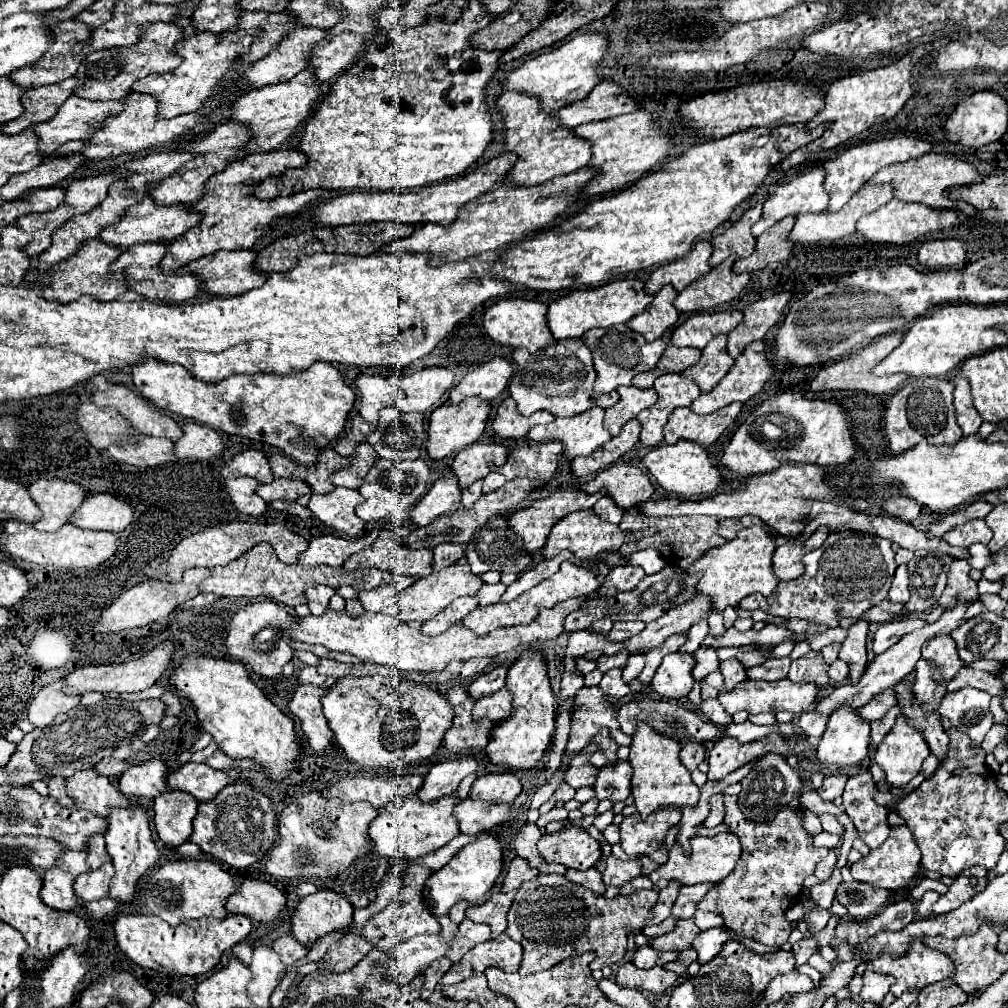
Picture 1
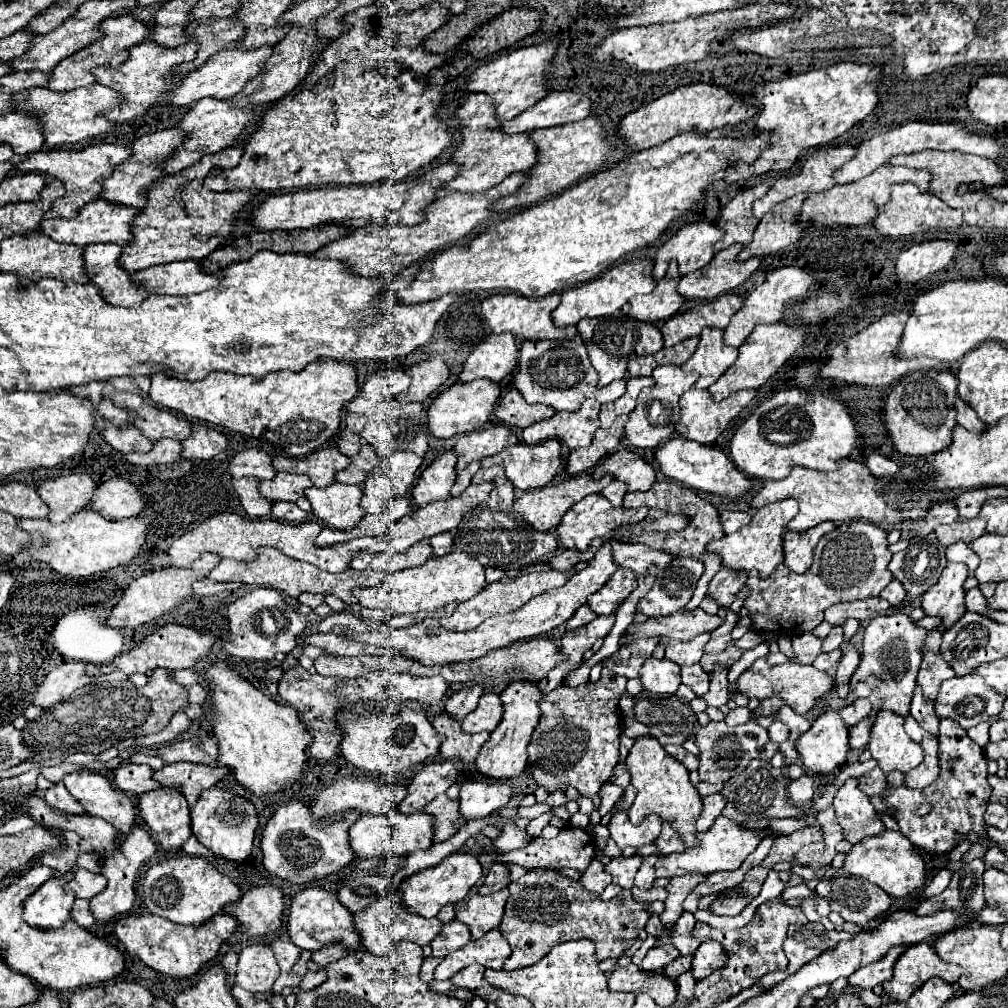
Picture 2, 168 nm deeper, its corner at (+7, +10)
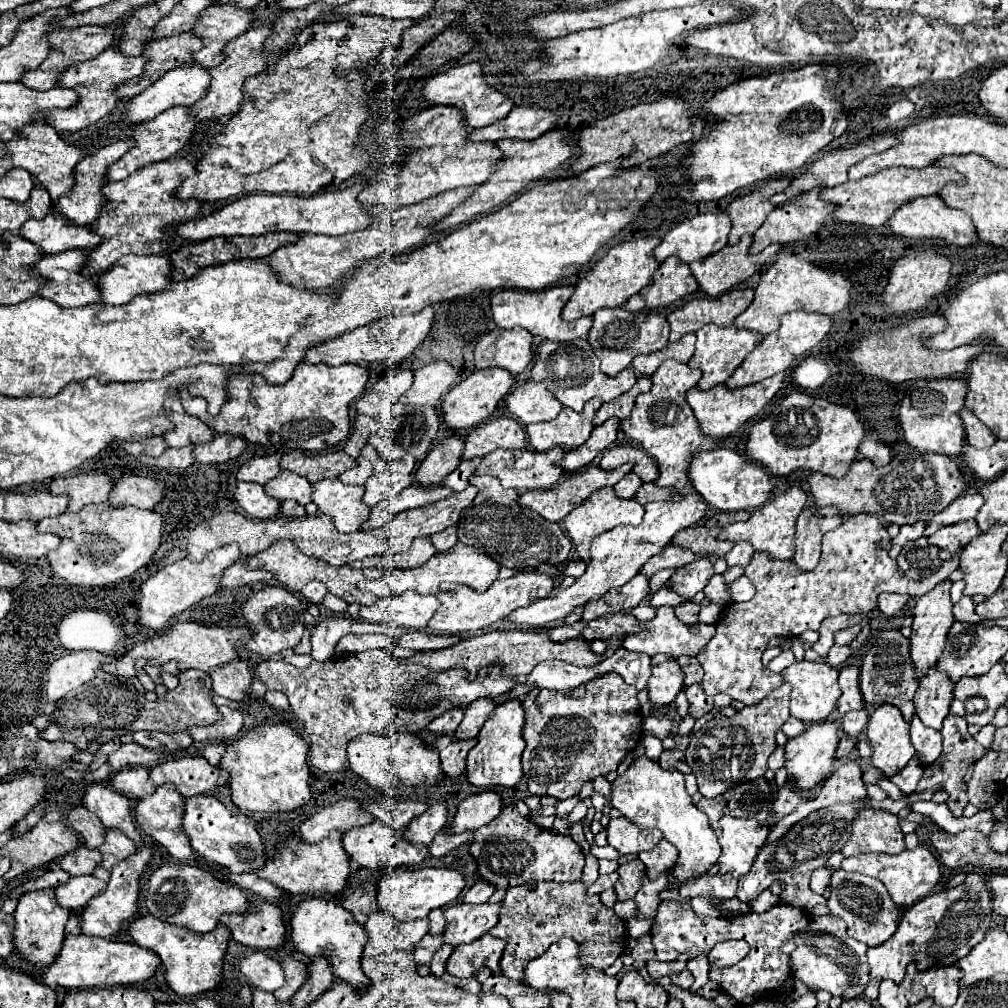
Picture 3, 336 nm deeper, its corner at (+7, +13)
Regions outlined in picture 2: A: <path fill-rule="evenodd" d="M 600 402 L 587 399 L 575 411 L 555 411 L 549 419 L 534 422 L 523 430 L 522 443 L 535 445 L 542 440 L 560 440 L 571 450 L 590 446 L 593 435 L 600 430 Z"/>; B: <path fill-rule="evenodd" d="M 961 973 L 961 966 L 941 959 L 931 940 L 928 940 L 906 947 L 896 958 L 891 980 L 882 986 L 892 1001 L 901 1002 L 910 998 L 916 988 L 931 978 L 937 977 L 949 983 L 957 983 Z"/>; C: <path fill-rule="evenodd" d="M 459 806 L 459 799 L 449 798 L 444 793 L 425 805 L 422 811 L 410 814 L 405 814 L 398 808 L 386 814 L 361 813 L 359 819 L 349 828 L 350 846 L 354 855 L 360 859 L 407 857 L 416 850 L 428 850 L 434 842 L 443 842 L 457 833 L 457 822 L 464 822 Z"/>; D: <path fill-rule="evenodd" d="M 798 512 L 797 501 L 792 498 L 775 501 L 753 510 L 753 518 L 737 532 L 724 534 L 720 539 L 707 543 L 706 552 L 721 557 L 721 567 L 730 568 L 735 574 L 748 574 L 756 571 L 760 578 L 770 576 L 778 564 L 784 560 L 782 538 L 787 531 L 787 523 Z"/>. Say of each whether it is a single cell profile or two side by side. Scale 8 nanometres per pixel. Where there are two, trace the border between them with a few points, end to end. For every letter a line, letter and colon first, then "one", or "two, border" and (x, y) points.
A: one
B: one
C: two, border (422, 811), (430, 812), (433, 816), (432, 839), (434, 841)
D: one

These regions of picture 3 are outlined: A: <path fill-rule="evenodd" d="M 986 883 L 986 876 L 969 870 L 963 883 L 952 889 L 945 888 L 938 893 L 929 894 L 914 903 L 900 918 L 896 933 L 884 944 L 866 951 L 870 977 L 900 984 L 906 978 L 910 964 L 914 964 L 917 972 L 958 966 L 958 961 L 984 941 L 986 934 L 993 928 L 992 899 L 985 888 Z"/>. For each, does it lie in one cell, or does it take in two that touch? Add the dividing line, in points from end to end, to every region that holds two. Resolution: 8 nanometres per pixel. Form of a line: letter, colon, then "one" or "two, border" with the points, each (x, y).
A: one

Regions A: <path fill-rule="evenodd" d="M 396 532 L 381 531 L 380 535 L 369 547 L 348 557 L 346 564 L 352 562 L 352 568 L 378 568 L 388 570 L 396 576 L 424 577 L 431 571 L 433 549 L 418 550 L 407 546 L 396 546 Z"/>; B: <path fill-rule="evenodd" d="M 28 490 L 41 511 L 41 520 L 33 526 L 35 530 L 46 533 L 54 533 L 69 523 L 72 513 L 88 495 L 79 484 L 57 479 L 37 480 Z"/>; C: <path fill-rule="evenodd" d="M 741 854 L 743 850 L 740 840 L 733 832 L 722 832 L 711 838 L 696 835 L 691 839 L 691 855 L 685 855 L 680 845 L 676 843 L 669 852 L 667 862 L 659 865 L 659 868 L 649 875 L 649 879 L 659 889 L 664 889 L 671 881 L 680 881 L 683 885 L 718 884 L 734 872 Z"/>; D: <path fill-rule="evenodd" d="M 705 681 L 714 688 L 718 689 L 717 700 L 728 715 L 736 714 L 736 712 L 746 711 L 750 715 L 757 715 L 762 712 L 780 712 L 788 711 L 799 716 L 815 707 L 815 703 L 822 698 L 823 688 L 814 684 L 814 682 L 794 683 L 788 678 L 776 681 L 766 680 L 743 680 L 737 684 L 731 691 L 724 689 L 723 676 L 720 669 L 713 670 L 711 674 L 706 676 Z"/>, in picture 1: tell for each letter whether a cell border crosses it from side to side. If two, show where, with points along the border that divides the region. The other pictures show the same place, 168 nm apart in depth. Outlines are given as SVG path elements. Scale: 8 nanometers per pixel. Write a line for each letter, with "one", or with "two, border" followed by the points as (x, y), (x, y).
A: one
B: one
C: one
D: one

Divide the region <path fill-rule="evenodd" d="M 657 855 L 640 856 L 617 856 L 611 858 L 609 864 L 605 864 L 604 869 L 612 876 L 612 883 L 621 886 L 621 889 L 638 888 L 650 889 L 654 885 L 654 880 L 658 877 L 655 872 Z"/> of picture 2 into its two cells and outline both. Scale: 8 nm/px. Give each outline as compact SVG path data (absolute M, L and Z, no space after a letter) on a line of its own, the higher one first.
M617 856L611 858L609 864L605 864L604 869L612 876L612 883L621 886L621 889L631 889L634 886L634 876L643 863L643 856Z
M648 855L643 858L643 863L634 876L634 886L641 889L650 889L654 886L654 880L658 877L654 868L657 859L657 855Z

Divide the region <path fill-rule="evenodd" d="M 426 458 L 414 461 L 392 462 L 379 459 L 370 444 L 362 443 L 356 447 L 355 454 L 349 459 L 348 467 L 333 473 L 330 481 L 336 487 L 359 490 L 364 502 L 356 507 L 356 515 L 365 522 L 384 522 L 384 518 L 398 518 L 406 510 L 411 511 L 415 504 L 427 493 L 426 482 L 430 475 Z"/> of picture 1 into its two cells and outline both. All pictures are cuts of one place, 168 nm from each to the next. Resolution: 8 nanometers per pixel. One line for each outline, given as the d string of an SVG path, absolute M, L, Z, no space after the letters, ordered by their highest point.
M359 444L355 454L349 459L348 467L333 473L330 476L330 481L336 487L359 490L368 475L368 471L377 461L379 461L379 456L370 444Z
M426 458L414 461L392 462L379 459L368 471L366 479L359 488L364 502L356 507L356 515L365 522L384 522L384 518L398 518L406 510L411 511L415 504L427 493L426 482L430 475Z

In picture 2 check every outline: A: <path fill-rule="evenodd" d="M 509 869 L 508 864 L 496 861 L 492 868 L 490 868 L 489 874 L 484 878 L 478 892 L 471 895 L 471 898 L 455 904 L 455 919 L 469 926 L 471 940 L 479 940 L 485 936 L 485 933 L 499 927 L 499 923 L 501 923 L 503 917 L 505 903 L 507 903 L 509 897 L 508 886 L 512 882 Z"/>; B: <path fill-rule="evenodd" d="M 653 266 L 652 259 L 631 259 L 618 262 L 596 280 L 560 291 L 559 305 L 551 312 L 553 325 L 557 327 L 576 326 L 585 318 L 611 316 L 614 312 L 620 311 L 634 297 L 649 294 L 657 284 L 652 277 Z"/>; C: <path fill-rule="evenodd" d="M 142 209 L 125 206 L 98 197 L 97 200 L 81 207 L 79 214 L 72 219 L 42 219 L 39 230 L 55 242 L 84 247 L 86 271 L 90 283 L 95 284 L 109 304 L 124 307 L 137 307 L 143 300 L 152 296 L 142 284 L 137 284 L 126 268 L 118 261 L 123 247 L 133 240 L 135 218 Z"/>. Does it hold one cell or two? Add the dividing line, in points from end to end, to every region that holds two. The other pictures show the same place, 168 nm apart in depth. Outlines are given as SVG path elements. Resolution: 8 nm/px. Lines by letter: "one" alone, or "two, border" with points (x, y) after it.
A: two, border (507, 887), (501, 887), (492, 893), (482, 894), (477, 892)
B: one
C: two, border (123, 246), (114, 242), (95, 242), (88, 243), (84, 247)

